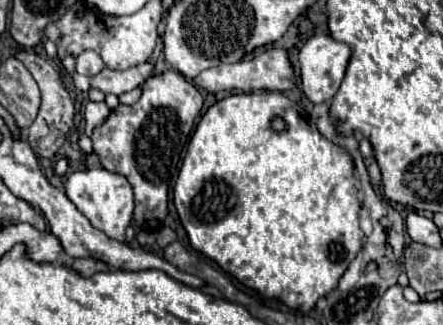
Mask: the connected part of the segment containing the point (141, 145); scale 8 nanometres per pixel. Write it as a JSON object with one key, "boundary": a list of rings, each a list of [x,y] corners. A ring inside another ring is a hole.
{"boundary":[[[169,70],[143,84],[141,98],[131,104],[119,104],[107,120],[93,130],[93,150],[101,166],[129,180],[135,194],[135,222],[141,228],[157,230],[167,216],[167,194],[173,174],[177,174],[181,152],[189,142],[195,118],[203,108],[203,96],[197,86],[181,72]]]}

